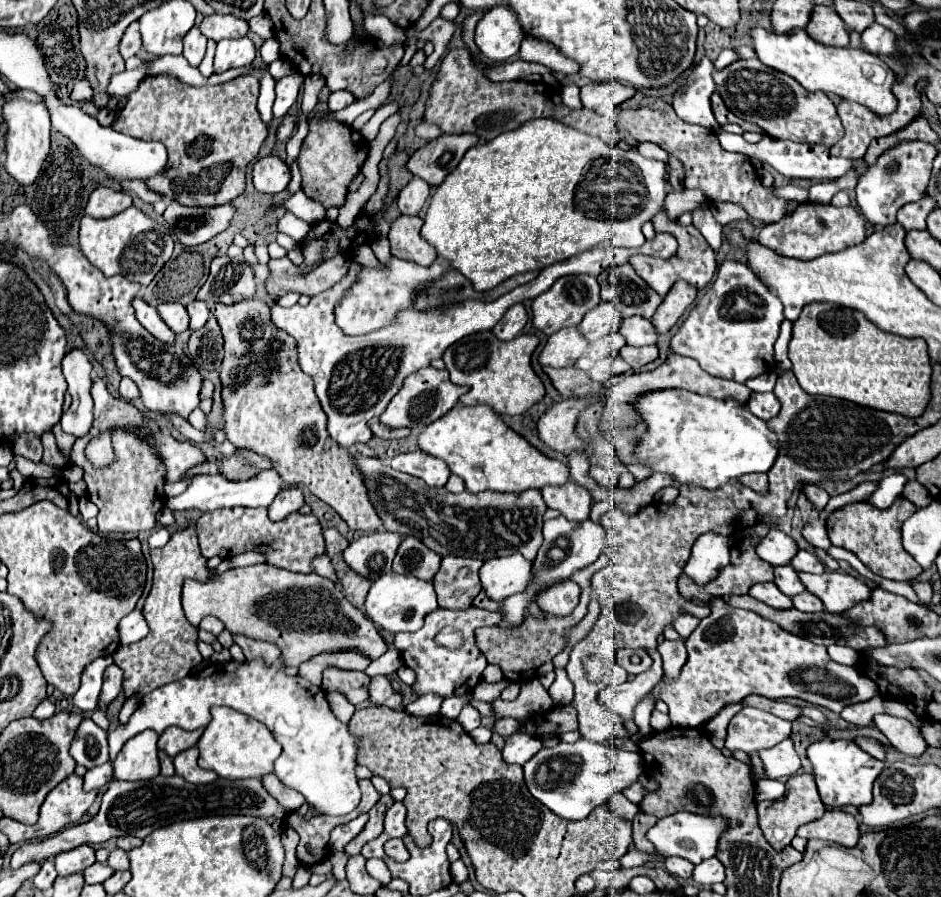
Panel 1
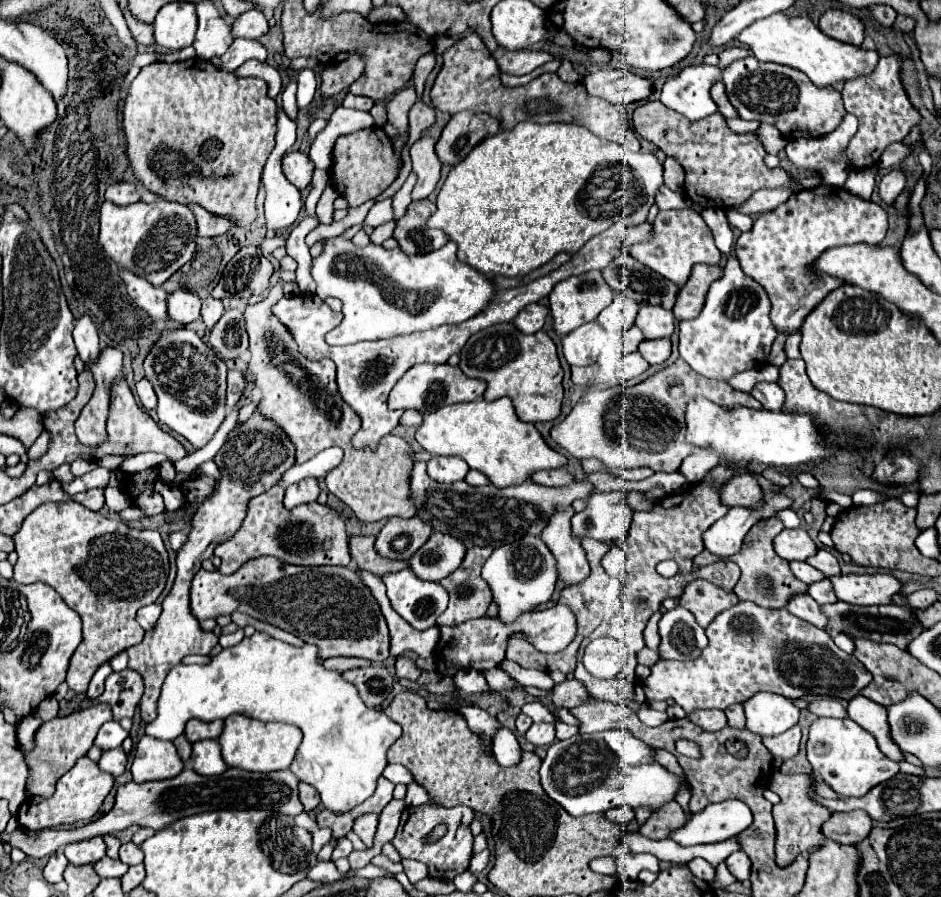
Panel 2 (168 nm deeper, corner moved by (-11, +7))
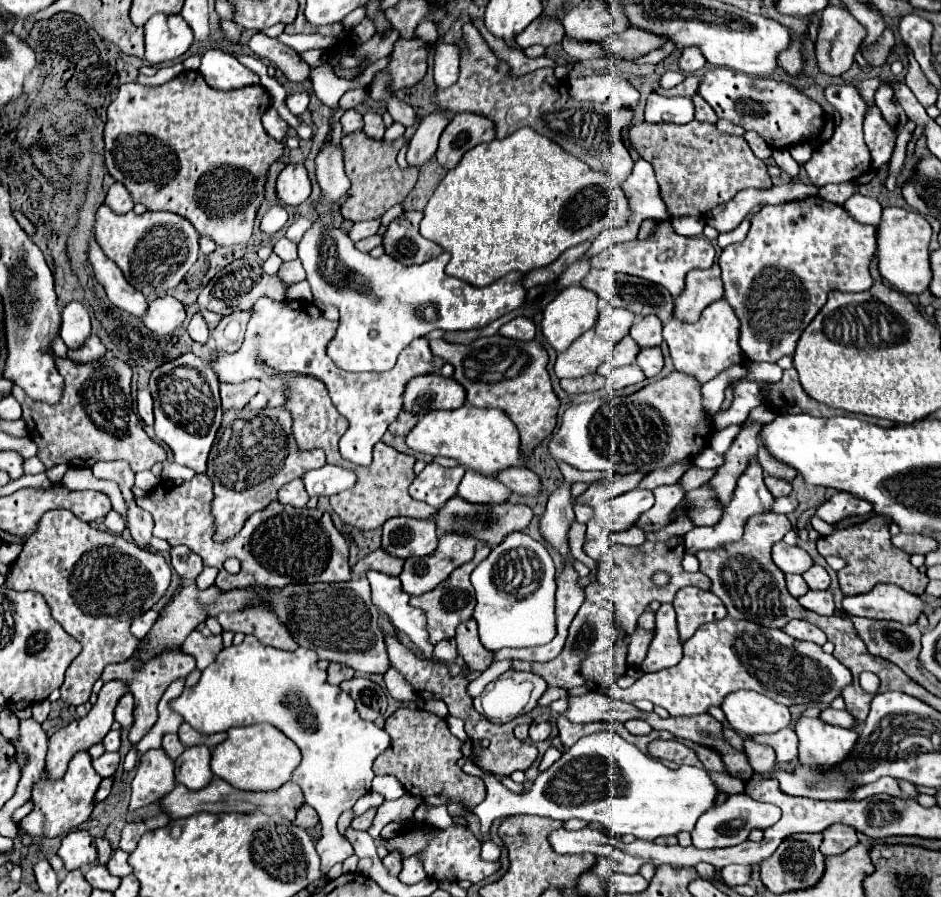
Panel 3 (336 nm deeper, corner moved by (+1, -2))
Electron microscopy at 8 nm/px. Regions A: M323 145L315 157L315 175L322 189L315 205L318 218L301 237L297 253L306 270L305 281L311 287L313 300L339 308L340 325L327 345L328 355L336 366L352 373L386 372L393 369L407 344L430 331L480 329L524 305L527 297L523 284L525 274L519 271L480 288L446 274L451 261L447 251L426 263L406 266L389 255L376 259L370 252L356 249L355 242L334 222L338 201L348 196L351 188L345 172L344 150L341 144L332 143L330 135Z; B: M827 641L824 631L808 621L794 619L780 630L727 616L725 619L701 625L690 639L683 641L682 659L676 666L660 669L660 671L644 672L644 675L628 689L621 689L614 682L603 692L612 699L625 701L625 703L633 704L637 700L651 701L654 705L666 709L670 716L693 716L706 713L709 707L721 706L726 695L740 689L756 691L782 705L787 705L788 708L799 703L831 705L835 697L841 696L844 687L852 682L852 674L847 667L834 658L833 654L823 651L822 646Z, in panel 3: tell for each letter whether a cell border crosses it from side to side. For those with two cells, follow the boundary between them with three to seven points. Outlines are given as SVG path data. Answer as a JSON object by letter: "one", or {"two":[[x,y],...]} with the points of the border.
{"A":"one","B":{"two":[[782,630],[793,638],[815,642],[821,646]]}}

